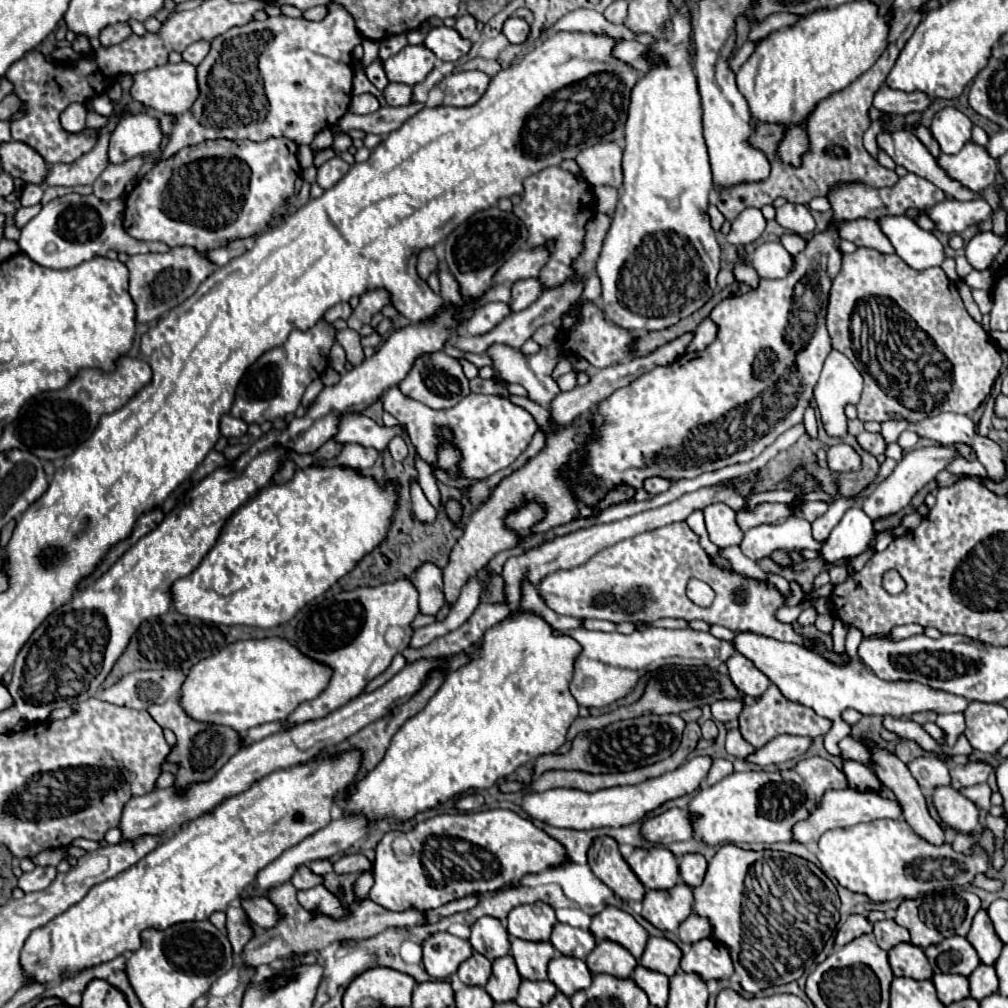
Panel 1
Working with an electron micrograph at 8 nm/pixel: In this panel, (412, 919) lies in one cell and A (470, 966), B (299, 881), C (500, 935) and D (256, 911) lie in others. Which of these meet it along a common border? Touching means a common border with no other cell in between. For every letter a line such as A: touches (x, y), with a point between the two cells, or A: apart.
A: apart
B: touches (293, 885)
C: apart
D: touches (276, 911)

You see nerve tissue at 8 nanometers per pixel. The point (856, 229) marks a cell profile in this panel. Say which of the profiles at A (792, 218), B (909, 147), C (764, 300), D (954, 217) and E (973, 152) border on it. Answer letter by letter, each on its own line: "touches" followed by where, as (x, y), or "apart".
A: apart
B: apart
C: touches (853, 220)
D: apart
E: apart

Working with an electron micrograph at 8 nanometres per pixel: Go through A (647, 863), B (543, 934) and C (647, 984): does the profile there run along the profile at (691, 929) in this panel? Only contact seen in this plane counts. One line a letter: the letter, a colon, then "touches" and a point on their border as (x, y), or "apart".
A: apart
B: apart
C: apart

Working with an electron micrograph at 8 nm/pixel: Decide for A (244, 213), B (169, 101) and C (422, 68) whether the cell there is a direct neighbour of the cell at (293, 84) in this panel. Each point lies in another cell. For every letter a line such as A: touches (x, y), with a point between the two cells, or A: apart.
A: touches (230, 139)
B: touches (196, 96)
C: apart

